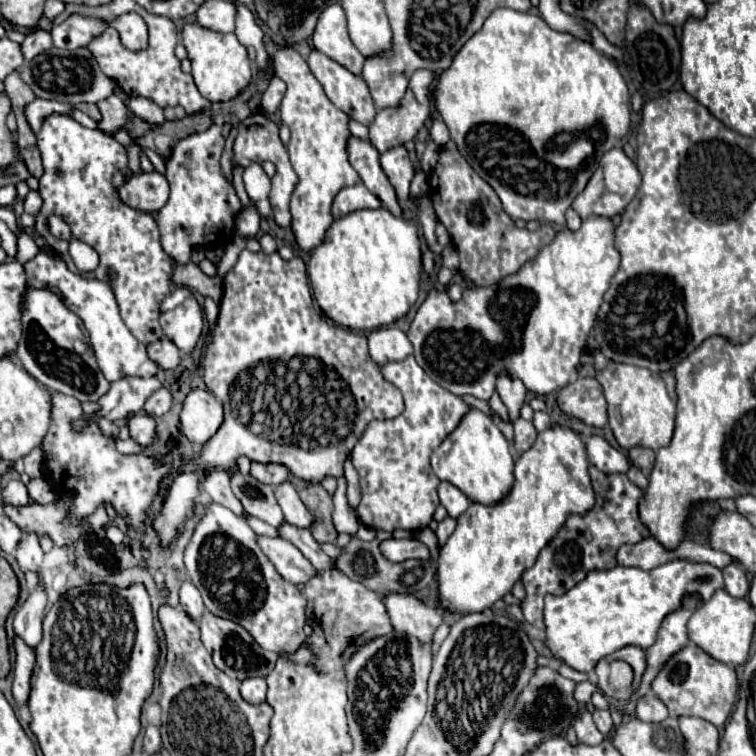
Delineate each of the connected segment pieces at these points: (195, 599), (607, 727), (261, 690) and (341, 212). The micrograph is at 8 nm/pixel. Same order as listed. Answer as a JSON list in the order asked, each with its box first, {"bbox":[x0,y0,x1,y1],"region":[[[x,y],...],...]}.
[{"bbox":[180,582,206,620],"region":[[[184,582],[180,588],[180,606],[182,610],[192,618],[192,620],[200,620],[202,614],[206,612],[206,606],[200,598],[200,592],[196,590],[196,586],[192,586],[192,582]]]},{"bbox":[594,710,612,736],"region":[[[594,710],[594,722],[598,726],[598,730],[608,736],[610,730],[612,730],[612,716],[610,716],[610,710]]]},{"bbox":[240,676,266,704],"region":[[[260,676],[242,680],[240,694],[242,694],[242,698],[244,698],[246,702],[252,702],[252,704],[264,702],[264,700],[266,700],[266,680],[260,678]]]},{"bbox":[332,182,382,218],"region":[[[360,182],[360,184],[354,184],[354,186],[342,188],[336,194],[334,204],[332,204],[332,214],[334,214],[334,218],[340,218],[340,216],[346,216],[346,214],[356,212],[356,210],[362,210],[362,208],[380,208],[380,206],[382,206],[380,198],[374,196]]]}]

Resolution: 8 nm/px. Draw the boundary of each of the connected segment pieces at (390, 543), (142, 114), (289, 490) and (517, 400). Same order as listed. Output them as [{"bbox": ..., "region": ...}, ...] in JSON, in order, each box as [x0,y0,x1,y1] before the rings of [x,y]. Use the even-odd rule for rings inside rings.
[{"bbox":[380,538,430,562],"region":[[[394,538],[386,540],[380,544],[380,550],[390,562],[404,562],[408,558],[420,558],[420,560],[430,558],[426,544],[422,544],[416,538],[412,538],[412,540],[394,540]]]},{"bbox":[130,98,166,124],"region":[[[130,98],[130,110],[144,122],[148,124],[162,124],[166,118],[164,118],[164,112],[160,106],[156,106],[152,100],[148,98]]]},{"bbox":[274,482,316,528],"region":[[[282,482],[280,486],[276,486],[274,492],[288,524],[296,528],[310,528],[316,522],[314,514],[302,504],[296,488],[290,482]]]},{"bbox":[496,374,526,422],"region":[[[500,374],[498,382],[496,382],[496,392],[500,394],[500,400],[506,404],[508,414],[510,414],[510,422],[514,422],[520,416],[520,408],[526,402],[526,390],[522,382],[510,380],[504,374]]]}]

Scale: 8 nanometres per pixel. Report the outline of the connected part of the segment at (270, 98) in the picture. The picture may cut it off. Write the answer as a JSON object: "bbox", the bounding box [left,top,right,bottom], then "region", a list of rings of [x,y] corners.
{"bbox":[262,76,286,114],"region":[[[274,76],[274,78],[270,80],[270,84],[268,84],[268,88],[266,88],[264,94],[262,94],[262,112],[274,114],[274,112],[278,110],[278,106],[280,106],[280,100],[282,100],[282,96],[284,96],[284,90],[286,90],[284,82]]]}

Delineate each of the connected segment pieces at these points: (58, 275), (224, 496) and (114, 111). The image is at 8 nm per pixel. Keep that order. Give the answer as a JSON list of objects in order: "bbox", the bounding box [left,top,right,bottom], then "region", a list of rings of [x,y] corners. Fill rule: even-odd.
[{"bbox":[24,250,158,382],"region":[[[40,250],[34,260],[26,262],[24,272],[26,272],[28,288],[36,288],[36,290],[56,288],[62,294],[62,302],[66,304],[66,308],[72,310],[76,316],[80,316],[80,320],[84,322],[90,334],[90,344],[96,354],[98,368],[102,370],[108,382],[116,382],[124,376],[154,376],[158,372],[158,366],[146,354],[146,346],[138,342],[122,322],[114,292],[108,282],[86,280],[80,278],[78,274],[72,274],[58,254],[46,250]]]},{"bbox":[202,470,246,516],"region":[[[210,470],[206,474],[206,478],[202,480],[202,488],[210,494],[210,498],[216,504],[232,510],[238,516],[246,516],[244,506],[240,504],[240,500],[234,496],[234,492],[230,488],[230,474],[228,472],[224,472],[224,470]]]},{"bbox":[98,94,128,134],"region":[[[116,94],[108,96],[106,100],[100,100],[98,104],[98,110],[102,114],[102,120],[98,122],[98,128],[102,132],[108,132],[108,134],[116,134],[116,130],[120,130],[128,120],[128,108],[124,104],[122,98],[118,98]]]}]

